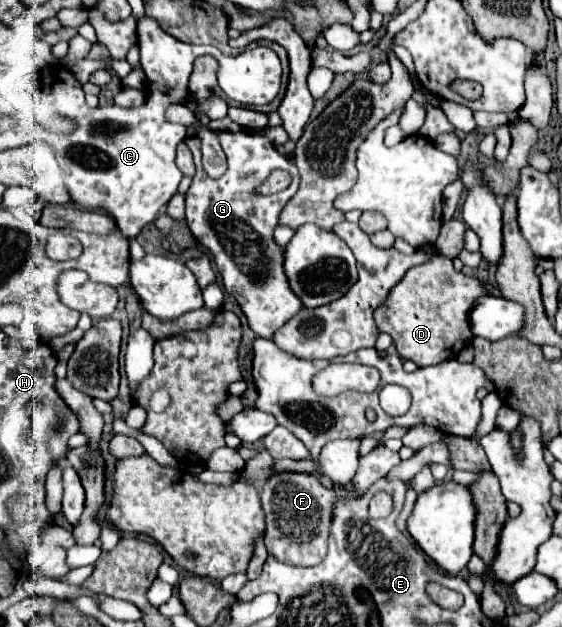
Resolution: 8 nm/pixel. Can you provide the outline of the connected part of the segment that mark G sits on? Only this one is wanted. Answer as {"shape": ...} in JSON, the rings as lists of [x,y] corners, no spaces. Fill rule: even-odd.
{"shape":[[[220,133],[220,143],[226,153],[228,169],[222,177],[212,179],[206,175],[200,163],[200,137],[186,139],[196,165],[196,175],[186,193],[186,221],[194,237],[202,247],[206,247],[222,273],[224,287],[234,295],[252,327],[260,337],[272,339],[274,331],[280,329],[290,317],[294,317],[304,305],[288,287],[284,275],[284,247],[274,241],[274,227],[278,225],[280,211],[286,207],[288,199],[296,193],[300,175],[296,165],[276,151],[262,135],[254,133]],[[286,169],[292,175],[292,185],[272,195],[254,195],[254,189],[268,178],[272,170]]]}

